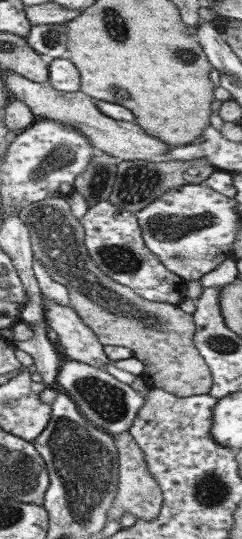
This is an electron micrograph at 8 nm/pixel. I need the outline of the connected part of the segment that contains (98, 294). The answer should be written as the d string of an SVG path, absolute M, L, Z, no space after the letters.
M47 197L45 200L29 203L18 210L19 218L28 227L31 235L33 257L39 259L47 269L50 277L68 288L70 307L72 307L81 321L93 331L99 343L107 346L129 348L133 356L144 365L142 380L148 388L167 391L175 396L192 396L208 394L212 389L213 378L205 362L194 344L196 325L193 315L181 311L173 303L150 301L141 298L134 290L111 280L90 257L85 246L85 229L73 213L65 197Z

